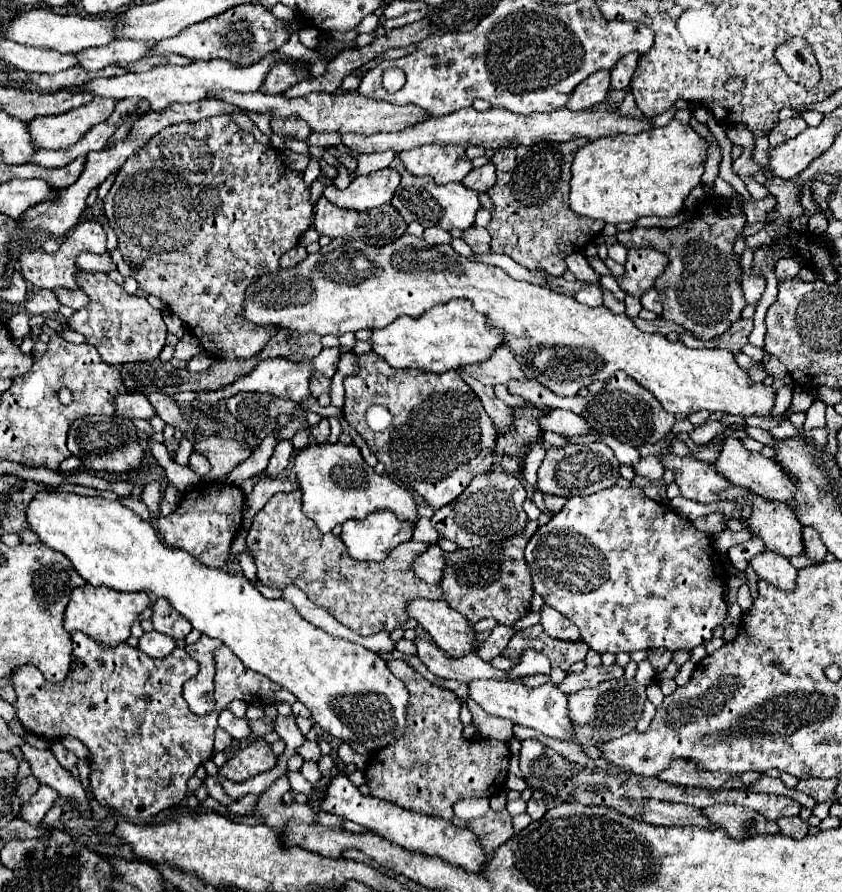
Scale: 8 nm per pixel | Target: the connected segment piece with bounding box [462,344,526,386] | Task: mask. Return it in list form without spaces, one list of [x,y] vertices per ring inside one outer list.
[[[500,346],[494,350],[492,358],[488,358],[488,362],[476,362],[472,366],[464,366],[464,372],[468,372],[470,376],[474,376],[476,380],[480,380],[482,384],[494,386],[494,384],[506,384],[508,380],[516,378],[516,380],[526,380],[526,376],[522,374],[520,364],[516,362],[512,350],[508,346]]]

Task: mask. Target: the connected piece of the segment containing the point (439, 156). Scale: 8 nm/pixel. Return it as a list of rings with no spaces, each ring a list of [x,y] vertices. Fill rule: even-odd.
[[[418,146],[400,154],[400,160],[410,174],[432,176],[436,184],[460,182],[472,170],[464,146]]]

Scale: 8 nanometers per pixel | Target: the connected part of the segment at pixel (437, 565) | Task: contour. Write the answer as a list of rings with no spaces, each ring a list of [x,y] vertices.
[[[432,544],[424,554],[416,556],[416,560],[412,564],[414,574],[428,584],[438,584],[442,578],[442,572],[444,572],[444,556],[442,554],[444,552],[436,544]]]

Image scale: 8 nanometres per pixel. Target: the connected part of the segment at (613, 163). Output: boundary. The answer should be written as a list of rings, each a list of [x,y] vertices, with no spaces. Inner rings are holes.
[[[672,120],[666,126],[658,126],[634,136],[616,134],[604,136],[596,142],[588,142],[574,156],[570,180],[570,210],[578,216],[604,220],[606,224],[636,222],[636,218],[642,216],[676,216],[682,210],[690,190],[700,184],[706,148],[706,140],[700,134],[696,134],[692,126],[684,126],[678,120]]]

